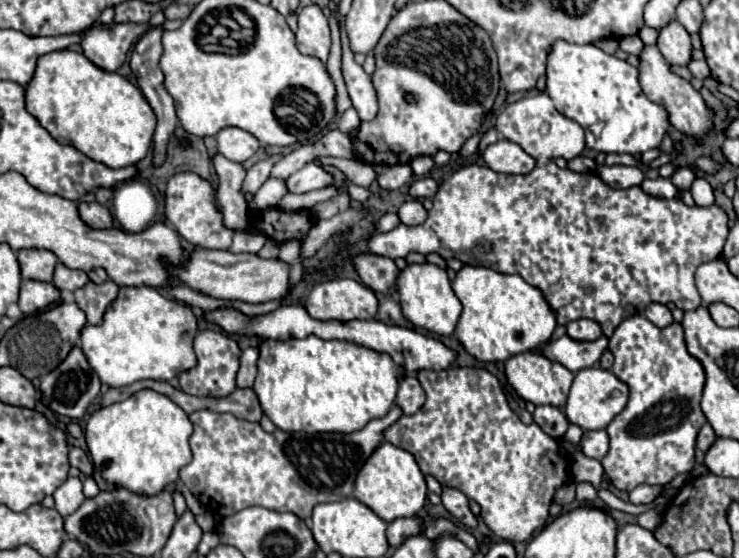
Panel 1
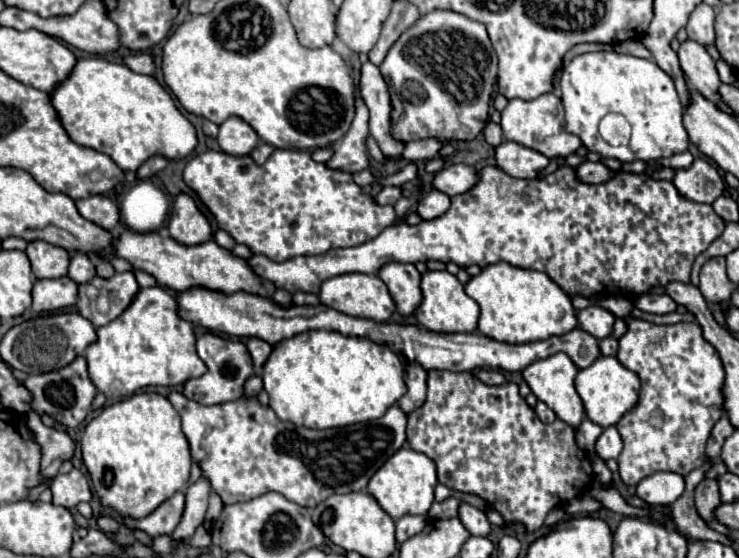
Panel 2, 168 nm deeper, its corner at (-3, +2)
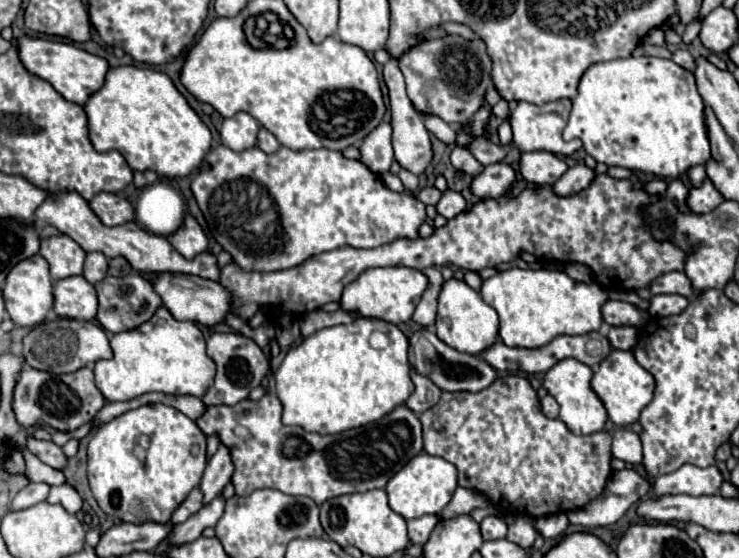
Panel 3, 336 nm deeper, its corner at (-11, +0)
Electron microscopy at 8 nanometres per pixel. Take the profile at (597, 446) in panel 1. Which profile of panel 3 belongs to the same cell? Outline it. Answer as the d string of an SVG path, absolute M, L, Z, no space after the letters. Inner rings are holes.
M621 427L613 433L613 457L623 459L625 463L633 463L639 465L643 461L643 447L641 447L641 437L639 433Z

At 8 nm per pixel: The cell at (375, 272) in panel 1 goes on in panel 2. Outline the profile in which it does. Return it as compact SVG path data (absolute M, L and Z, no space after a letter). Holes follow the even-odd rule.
M387 263L377 273L379 279L387 285L395 307L401 315L411 315L421 301L421 273L415 265L409 263Z

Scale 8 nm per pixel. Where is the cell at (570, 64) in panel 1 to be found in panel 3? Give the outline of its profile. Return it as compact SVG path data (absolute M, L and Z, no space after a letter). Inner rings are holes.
M629 57L591 65L581 77L579 93L573 99L573 111L563 131L565 141L571 141L573 137L579 137L583 141L583 149L599 163L643 171L663 179L685 175L689 167L705 165L711 159L705 101L697 91L693 73L671 59L659 57Z

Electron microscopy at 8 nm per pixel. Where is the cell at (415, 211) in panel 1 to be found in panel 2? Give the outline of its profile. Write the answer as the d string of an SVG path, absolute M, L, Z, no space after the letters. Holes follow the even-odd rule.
M429 191L417 205L417 215L421 219L435 219L449 209L449 197L439 191Z

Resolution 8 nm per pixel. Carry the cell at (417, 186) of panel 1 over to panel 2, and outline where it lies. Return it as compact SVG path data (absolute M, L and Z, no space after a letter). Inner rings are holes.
M451 165L447 169L441 169L435 173L431 187L437 191L443 191L445 195L453 197L459 193L469 191L477 183L477 171L469 165Z

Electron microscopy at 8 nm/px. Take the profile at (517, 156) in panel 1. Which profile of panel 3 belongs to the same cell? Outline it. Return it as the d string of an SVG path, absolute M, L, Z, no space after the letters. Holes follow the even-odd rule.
M547 151L523 153L521 157L521 175L535 185L553 185L567 169L561 157Z

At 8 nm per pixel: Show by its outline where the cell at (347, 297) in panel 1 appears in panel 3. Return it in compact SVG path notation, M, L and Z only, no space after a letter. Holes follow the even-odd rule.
M403 265L375 267L375 269L363 271L359 279L355 279L343 289L341 307L357 311L361 317L383 319L389 323L403 323L411 319L425 287L427 287L427 275L421 269L403 267Z

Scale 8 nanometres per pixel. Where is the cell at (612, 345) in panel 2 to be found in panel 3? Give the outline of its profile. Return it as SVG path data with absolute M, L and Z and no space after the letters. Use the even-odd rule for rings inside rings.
M609 327L609 333L607 333L607 339L611 341L611 345L615 349L623 349L623 351L629 351L635 347L635 341L637 341L637 327Z

